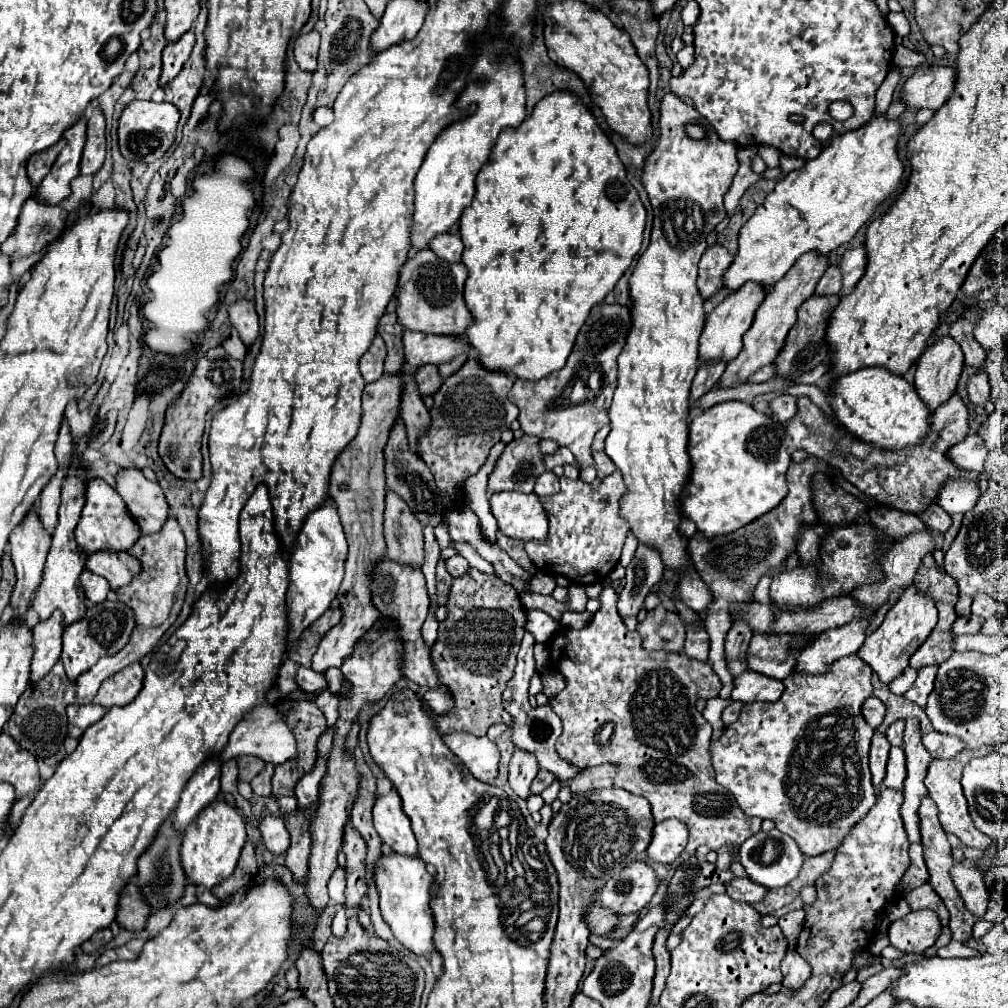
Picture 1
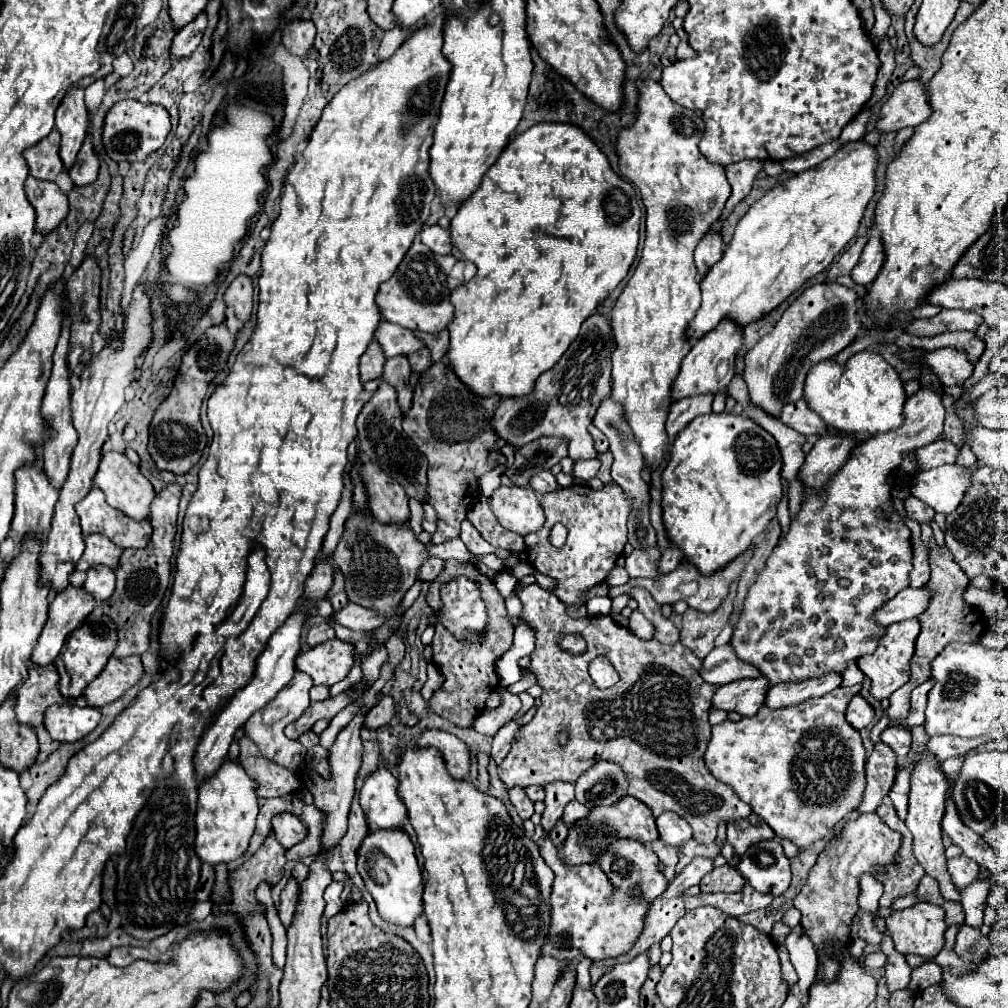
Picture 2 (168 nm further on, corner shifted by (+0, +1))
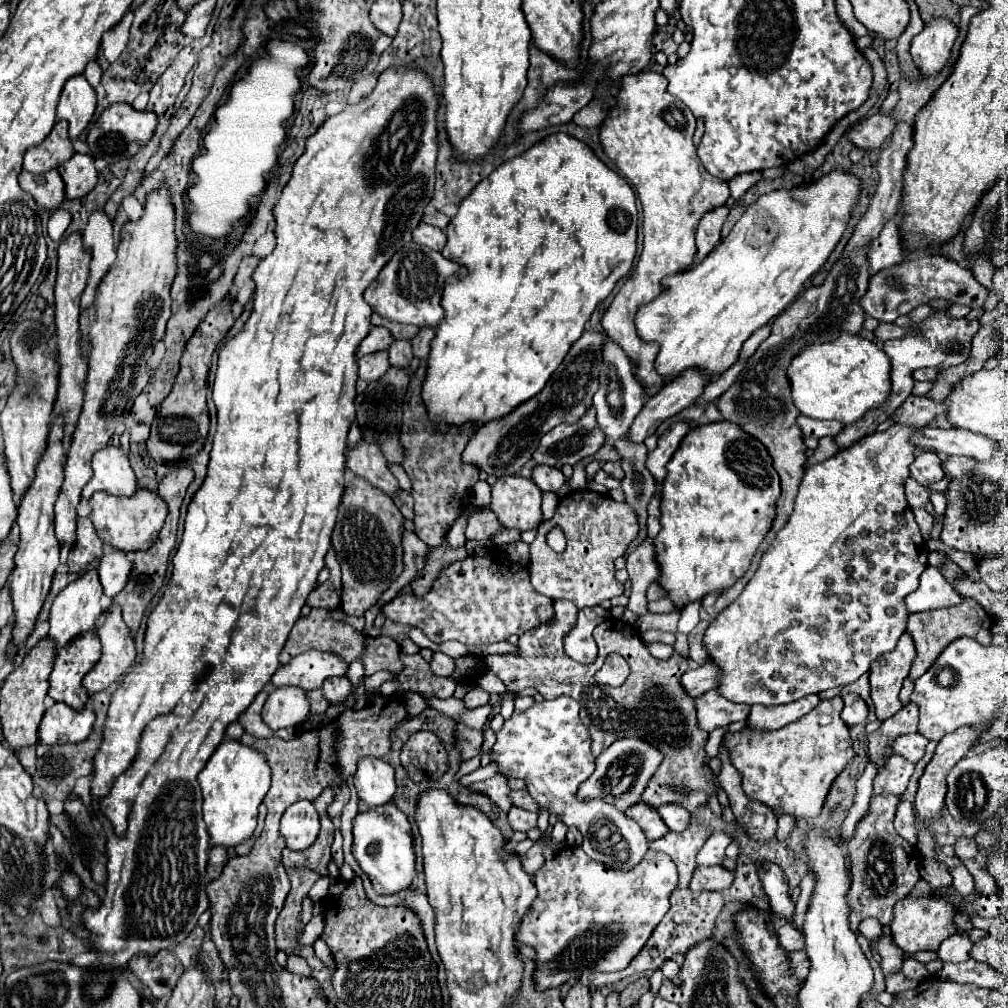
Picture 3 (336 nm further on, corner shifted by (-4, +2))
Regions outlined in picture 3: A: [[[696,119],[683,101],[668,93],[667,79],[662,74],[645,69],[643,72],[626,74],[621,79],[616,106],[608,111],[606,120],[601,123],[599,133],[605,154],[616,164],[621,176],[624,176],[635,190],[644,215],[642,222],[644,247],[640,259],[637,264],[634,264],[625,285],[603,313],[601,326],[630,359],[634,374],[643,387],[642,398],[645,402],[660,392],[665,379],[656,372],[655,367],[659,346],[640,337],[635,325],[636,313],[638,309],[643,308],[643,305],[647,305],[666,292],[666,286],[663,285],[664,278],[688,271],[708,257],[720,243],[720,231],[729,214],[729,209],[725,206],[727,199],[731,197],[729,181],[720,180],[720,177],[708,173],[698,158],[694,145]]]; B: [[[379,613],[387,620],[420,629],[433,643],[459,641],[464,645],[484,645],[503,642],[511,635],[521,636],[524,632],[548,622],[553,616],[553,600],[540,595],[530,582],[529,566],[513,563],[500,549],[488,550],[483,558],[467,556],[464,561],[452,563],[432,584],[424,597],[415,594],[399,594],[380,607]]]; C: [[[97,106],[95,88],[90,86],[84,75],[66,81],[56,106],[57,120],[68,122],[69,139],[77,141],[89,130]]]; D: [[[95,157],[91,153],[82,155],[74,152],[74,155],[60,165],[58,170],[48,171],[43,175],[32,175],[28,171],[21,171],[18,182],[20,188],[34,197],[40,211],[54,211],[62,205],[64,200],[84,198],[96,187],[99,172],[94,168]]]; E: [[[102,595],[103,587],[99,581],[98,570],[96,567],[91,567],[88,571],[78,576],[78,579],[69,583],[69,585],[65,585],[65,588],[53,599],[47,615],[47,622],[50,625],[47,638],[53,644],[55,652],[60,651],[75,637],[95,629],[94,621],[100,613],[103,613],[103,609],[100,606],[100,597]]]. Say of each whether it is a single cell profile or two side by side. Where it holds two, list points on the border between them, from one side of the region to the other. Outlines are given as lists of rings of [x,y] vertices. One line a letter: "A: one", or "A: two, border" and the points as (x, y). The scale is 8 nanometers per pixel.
A: two, border (724, 206), (718, 206), (710, 210), (697, 222), (694, 235), (696, 247), (695, 263)
B: one
C: one
D: two, border (58, 170), (63, 181), (66, 198)
E: one

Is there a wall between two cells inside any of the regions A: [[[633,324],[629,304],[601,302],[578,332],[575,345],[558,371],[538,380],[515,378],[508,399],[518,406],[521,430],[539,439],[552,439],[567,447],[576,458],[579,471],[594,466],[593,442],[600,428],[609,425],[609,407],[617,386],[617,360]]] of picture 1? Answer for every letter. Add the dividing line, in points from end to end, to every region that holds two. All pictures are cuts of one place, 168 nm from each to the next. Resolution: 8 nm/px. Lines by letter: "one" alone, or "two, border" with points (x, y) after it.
A: one

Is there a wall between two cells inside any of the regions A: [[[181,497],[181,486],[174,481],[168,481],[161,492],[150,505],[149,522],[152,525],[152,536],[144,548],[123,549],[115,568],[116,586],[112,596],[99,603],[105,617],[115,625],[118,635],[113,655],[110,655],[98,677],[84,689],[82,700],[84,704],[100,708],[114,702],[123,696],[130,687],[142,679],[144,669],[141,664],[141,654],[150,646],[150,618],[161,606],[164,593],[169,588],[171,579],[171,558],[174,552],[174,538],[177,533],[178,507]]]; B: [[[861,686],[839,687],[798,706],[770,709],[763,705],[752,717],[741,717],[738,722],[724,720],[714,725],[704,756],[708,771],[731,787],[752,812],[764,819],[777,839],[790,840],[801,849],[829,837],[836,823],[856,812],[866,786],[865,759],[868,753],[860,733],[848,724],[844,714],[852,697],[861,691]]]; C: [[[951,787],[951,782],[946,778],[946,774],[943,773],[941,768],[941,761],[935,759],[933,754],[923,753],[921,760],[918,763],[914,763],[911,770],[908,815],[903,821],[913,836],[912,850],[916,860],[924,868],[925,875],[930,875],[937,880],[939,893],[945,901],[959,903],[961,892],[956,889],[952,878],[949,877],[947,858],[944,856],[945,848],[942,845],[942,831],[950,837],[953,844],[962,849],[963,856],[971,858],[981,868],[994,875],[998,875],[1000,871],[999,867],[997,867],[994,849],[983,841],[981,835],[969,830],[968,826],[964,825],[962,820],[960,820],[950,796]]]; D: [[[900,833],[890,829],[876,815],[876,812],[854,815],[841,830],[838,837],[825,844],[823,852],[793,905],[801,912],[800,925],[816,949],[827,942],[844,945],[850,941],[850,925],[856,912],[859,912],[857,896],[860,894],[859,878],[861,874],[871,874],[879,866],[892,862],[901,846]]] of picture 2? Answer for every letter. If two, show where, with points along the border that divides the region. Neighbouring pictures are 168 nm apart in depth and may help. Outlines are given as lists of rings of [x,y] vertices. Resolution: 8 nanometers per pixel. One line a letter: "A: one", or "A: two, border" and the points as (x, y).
A: two, border (113, 655), (116, 657), (130, 654), (140, 655)
B: one
C: two, border (950, 796), (946, 800), (944, 814), (940, 823), (942, 830)
D: one

